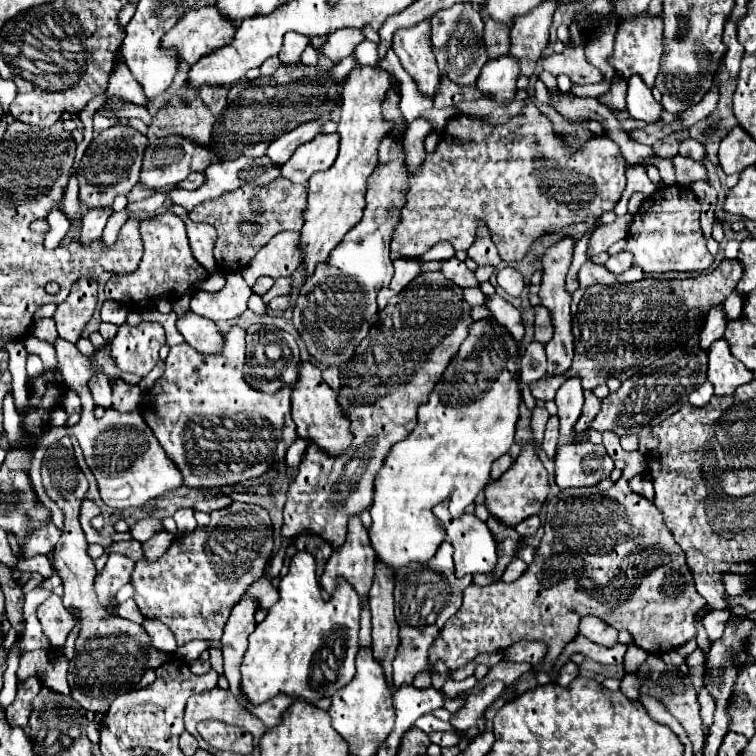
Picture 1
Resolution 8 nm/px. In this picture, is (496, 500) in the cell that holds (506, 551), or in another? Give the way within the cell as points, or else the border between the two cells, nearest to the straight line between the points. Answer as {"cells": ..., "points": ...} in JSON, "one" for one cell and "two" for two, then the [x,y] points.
{"cells":"two","points":[[490,516],[495,517],[495,519],[498,519],[504,526],[514,528]]}

